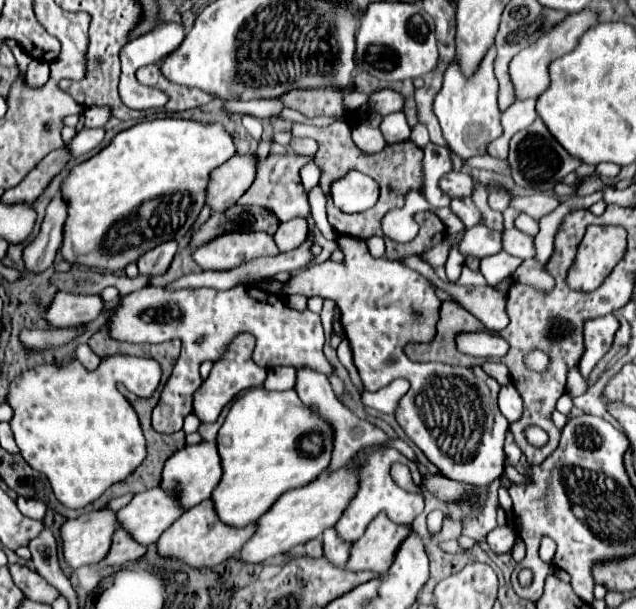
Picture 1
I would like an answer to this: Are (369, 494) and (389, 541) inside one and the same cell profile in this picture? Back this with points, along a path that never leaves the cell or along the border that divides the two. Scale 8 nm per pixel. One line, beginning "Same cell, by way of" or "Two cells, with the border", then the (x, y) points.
Two cells, with the border (350, 544), (360, 539), (365, 534), (369, 523), (382, 513), (387, 514), (387, 517), (393, 523), (411, 527)

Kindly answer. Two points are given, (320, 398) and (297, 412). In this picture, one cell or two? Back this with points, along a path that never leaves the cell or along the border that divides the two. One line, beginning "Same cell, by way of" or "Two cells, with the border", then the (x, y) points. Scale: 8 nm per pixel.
Two cells, with the border (295, 390), (299, 399), (332, 429), (331, 460), (325, 472)

